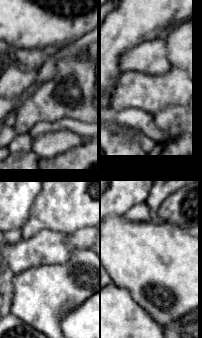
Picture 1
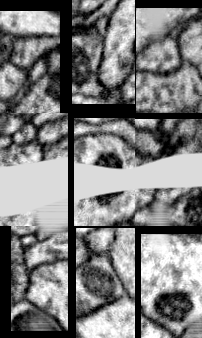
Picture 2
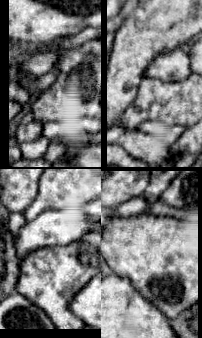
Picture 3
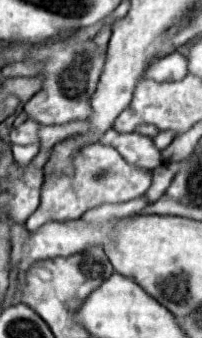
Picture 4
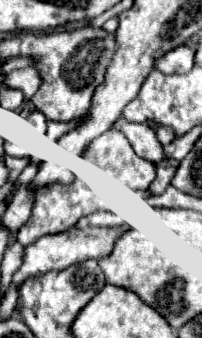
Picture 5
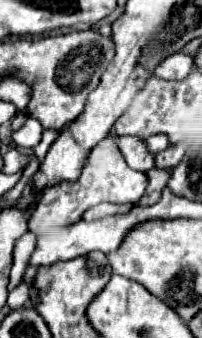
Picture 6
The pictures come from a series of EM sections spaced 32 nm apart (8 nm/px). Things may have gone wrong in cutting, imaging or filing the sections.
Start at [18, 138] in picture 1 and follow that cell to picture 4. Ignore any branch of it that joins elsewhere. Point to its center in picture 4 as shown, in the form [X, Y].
[23, 156]

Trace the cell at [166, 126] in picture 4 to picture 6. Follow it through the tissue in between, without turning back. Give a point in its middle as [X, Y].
[179, 110]

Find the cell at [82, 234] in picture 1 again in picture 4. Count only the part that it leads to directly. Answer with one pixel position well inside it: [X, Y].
[118, 212]

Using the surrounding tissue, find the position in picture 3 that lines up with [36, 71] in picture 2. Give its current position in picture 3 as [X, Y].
[53, 74]

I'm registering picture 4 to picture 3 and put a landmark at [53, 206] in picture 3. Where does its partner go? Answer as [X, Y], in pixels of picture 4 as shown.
[53, 216]

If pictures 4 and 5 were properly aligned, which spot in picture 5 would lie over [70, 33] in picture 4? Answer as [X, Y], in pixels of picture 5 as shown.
[75, 26]

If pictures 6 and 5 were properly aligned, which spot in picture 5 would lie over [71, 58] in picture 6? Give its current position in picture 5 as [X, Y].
[76, 51]

